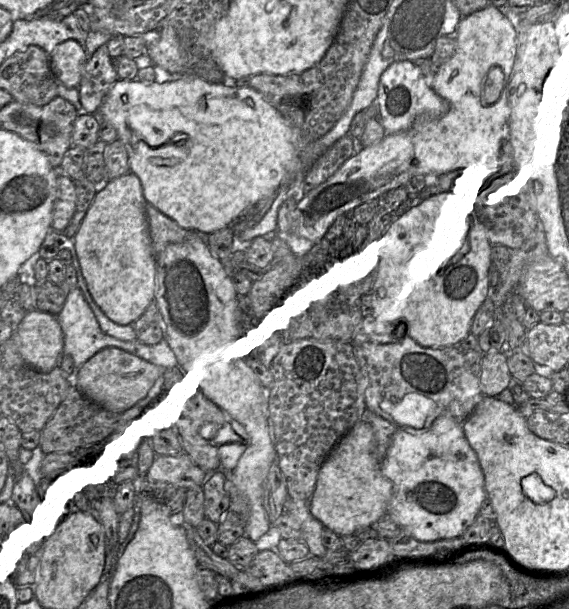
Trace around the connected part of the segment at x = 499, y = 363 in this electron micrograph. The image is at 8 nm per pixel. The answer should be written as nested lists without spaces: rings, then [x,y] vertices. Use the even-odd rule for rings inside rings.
[[[497,351],[483,354],[479,381],[484,396],[496,397],[508,388],[510,379],[507,352]]]

